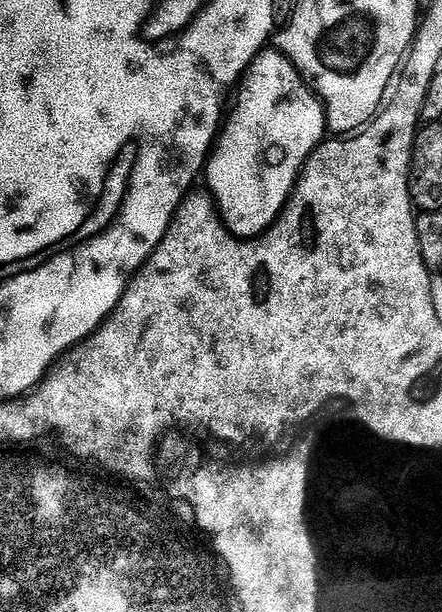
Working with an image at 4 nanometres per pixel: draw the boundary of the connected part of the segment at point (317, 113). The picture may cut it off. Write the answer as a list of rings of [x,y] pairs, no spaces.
[[[277,49],[269,50],[262,50],[240,78],[235,107],[232,113],[230,110],[205,166],[205,181],[207,177],[208,190],[215,198],[224,225],[235,237],[243,240],[257,238],[275,224],[303,165],[327,135],[326,113],[321,100],[288,57]]]

